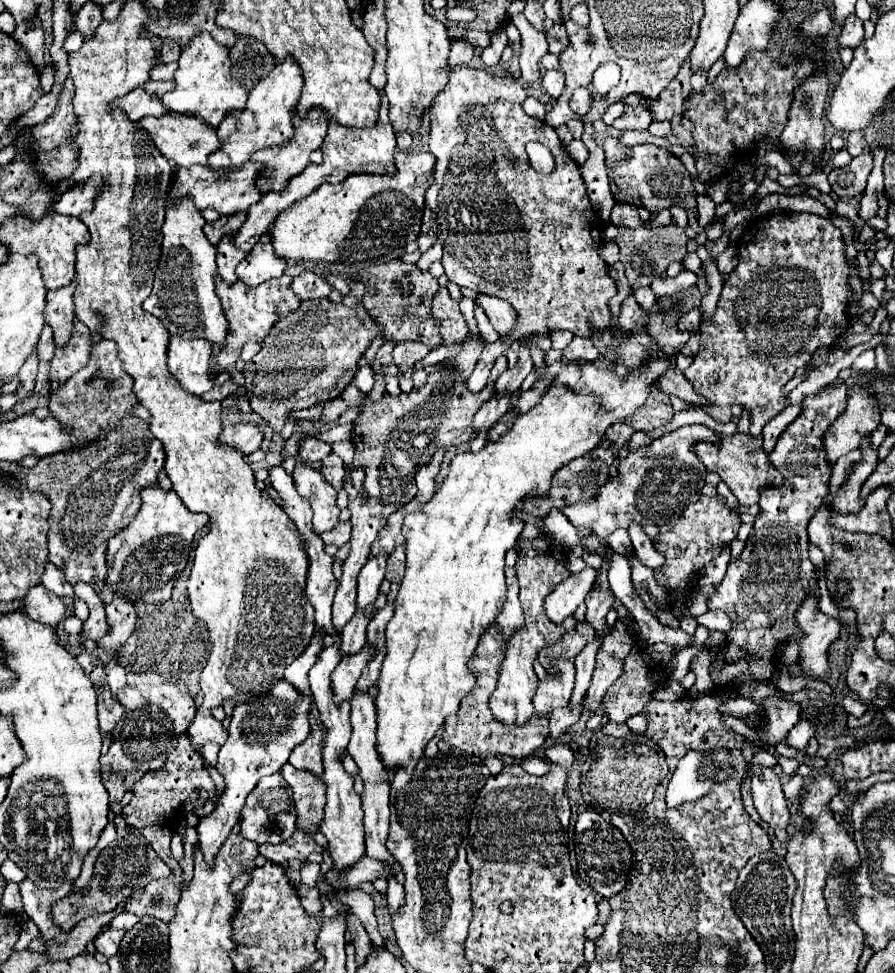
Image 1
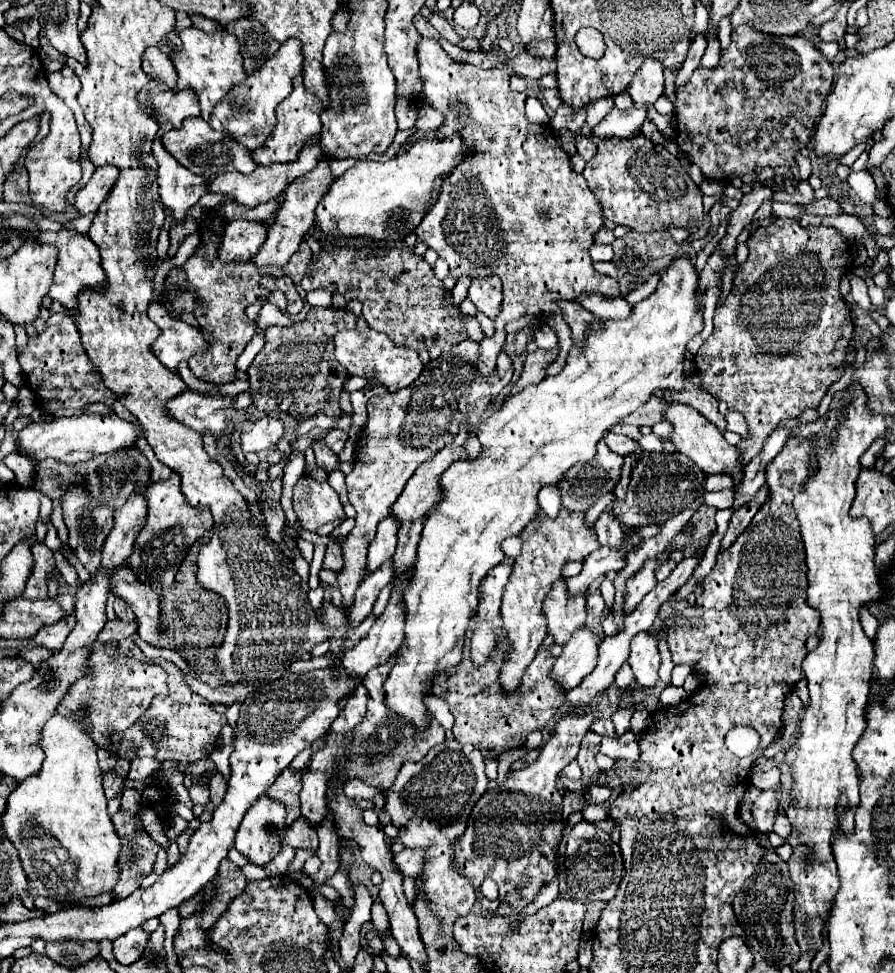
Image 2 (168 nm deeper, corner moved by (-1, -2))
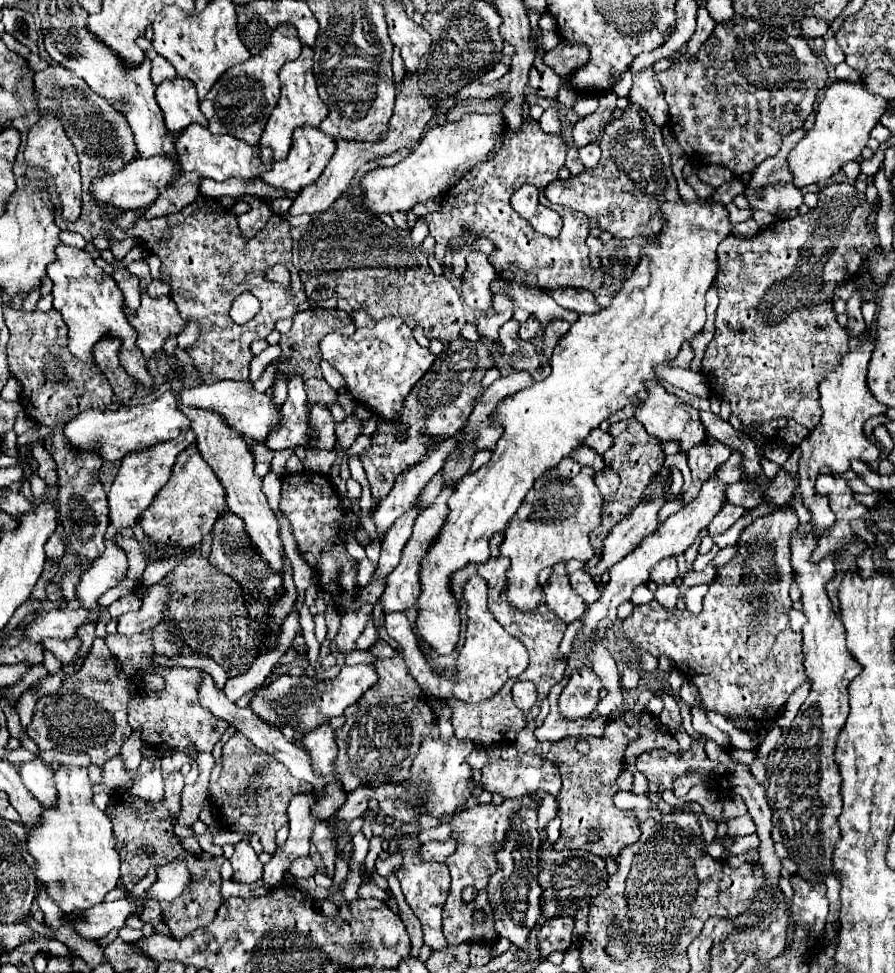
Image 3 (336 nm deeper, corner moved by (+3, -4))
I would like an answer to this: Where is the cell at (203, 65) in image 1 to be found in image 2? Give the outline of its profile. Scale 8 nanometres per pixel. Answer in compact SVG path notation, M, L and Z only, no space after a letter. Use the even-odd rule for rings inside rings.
M188 28L188 30L180 30L178 32L182 46L174 48L168 58L172 60L176 72L178 72L178 90L180 88L194 88L198 100L200 100L200 108L202 108L202 118L208 120L208 116L212 114L212 108L216 106L216 102L220 102L224 98L224 94L228 94L228 90L238 84L244 82L246 78L246 70L242 66L242 58L240 58L240 44L236 42L236 36L228 34L224 28L216 30L212 34L196 30L196 28Z

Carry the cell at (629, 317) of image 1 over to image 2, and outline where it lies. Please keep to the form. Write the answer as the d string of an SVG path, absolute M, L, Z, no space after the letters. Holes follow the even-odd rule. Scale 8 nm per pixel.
M580 294L580 298L576 298L574 302L580 302L580 306L592 310L592 314L604 320L620 320L630 316L630 306L622 296L604 298L602 294Z

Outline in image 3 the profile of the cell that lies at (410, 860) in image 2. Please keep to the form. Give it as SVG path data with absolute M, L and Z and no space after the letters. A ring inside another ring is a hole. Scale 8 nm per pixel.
M448 838L446 842L426 842L420 850L418 850L418 856L420 860L424 862L442 862L446 860L448 854L452 854L456 848L456 842L452 838Z

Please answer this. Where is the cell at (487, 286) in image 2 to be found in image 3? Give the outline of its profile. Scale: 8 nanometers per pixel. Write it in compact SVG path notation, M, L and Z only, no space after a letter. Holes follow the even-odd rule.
M472 252L466 258L468 268L462 278L462 300L474 310L488 310L492 308L492 292L490 284L496 278L492 264L488 262L486 254Z

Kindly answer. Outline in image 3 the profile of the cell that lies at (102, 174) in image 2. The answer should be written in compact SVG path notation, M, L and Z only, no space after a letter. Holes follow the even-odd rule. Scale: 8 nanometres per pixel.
M158 156L146 158L146 160L144 158L136 158L130 164L126 164L122 170L92 180L92 186L90 186L88 194L92 196L92 200L98 206L116 206L120 210L142 208L142 206L150 204L156 198L158 190L162 190L164 186L170 184L172 176L174 176L174 164L172 164L172 160L158 158Z

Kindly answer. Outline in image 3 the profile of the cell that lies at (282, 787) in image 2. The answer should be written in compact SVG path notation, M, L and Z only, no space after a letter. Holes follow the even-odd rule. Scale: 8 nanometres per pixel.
M236 732L222 750L222 774L218 778L218 784L210 784L210 796L214 800L216 812L220 818L224 818L228 830L236 832L252 832L260 836L260 842L266 852L272 854L272 818L288 818L286 808L288 800L294 794L312 793L310 783L296 780L284 764L280 764L276 758L260 750L240 732ZM262 772L263 782L258 790L252 790L249 786L250 774Z

